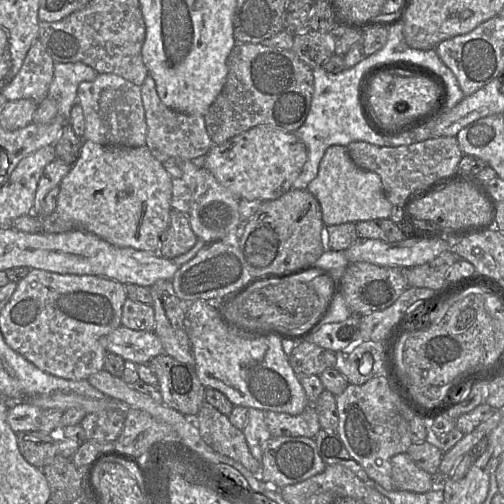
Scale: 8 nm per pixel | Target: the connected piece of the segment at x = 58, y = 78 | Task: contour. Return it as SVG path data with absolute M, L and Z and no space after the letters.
M54 63L53 79L48 98L57 102L58 115L69 122L72 107L78 103L77 89L83 81L93 81L98 72L81 63Z

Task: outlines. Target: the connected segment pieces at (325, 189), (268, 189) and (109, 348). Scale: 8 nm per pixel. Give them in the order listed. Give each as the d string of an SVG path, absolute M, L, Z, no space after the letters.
M331 145L325 151L317 176L306 188L319 202L325 226L390 218L393 205L386 198L380 177L361 169L351 159L346 147Z
M258 125L221 145L212 145L204 168L239 200L276 200L289 191L302 172L308 152L294 132L272 125Z
M124 326L103 336L100 343L107 353L116 354L136 364L148 364L154 357L164 353L155 332L135 331Z

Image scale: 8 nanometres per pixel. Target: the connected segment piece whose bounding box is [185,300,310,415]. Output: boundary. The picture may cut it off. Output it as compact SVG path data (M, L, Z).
M215 302L185 303L185 329L202 385L223 393L234 406L298 415L310 404L277 336L251 339L227 325Z

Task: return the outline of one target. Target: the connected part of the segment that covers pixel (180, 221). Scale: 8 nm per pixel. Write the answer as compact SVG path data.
M171 209L170 223L161 236L158 254L173 259L188 252L196 244L197 239L185 215L176 209Z

